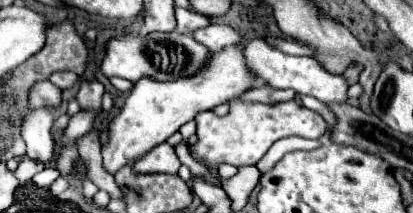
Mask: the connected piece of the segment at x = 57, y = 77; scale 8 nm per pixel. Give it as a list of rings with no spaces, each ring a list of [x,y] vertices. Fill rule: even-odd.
[[[60,71],[60,73],[52,73],[50,81],[56,87],[60,87],[60,89],[70,89],[72,85],[76,85],[80,81],[80,77],[74,75],[74,73],[70,73],[70,71]]]

